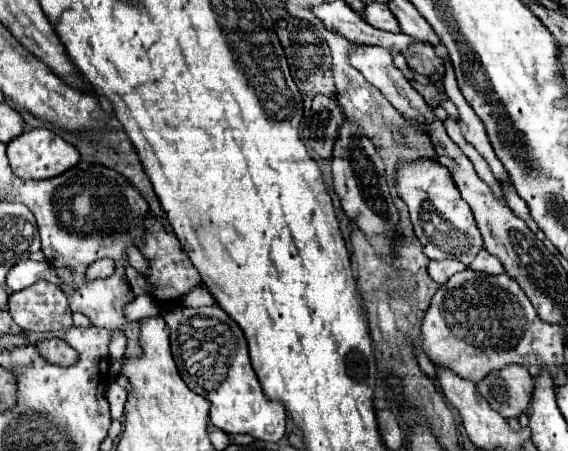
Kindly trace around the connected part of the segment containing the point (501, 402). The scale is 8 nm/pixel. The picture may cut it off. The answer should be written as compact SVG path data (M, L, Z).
M506 367L490 373L478 385L478 393L498 411L504 419L520 417L530 405L534 391L534 377L524 367Z

